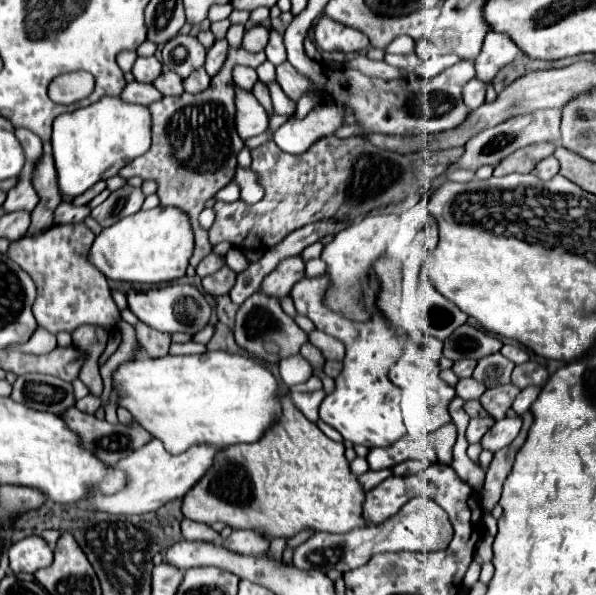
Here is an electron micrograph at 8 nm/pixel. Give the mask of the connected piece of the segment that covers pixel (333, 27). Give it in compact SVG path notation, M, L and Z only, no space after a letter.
M318 18L314 22L314 42L324 52L358 52L368 46L368 38L350 26L344 26L332 18Z

